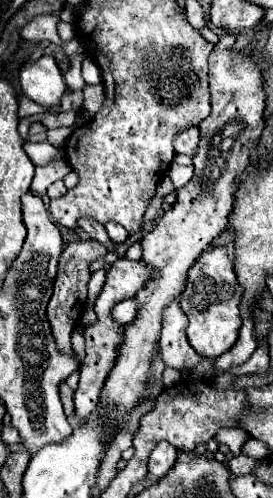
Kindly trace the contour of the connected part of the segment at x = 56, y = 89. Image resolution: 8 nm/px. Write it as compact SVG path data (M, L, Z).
M42 55L32 63L24 63L20 69L20 89L28 99L44 107L56 105L66 93L66 83L54 57Z

